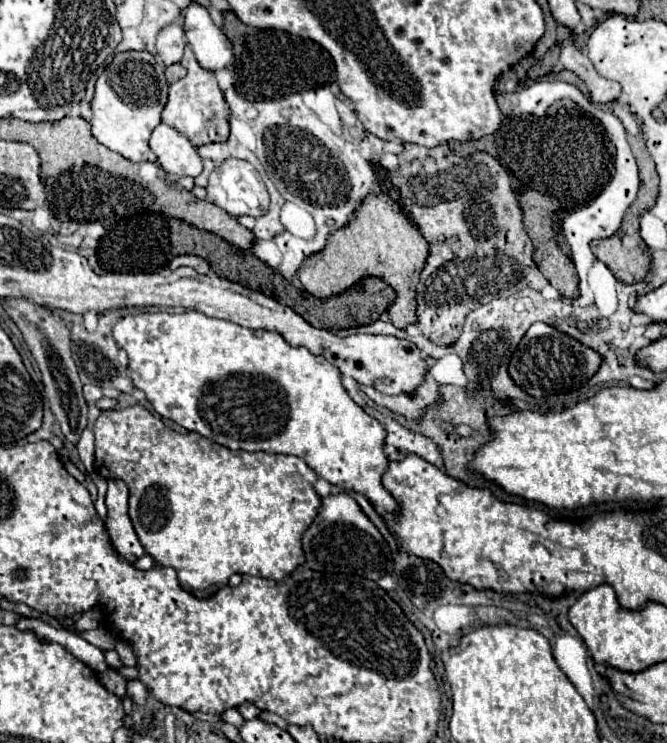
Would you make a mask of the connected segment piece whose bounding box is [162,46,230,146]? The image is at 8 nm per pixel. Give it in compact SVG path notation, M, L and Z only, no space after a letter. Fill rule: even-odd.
M190 46L184 50L184 58L180 64L188 70L188 74L170 84L168 88L168 102L162 110L162 122L176 128L180 134L184 134L194 146L208 144L208 142L224 142L228 140L230 126L228 126L228 104L224 100L222 90L216 84L216 78L210 70L202 68L192 52Z

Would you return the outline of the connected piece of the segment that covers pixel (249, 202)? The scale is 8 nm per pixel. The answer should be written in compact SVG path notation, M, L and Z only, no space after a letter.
M226 158L220 166L216 166L210 174L208 186L206 186L206 194L210 202L214 202L216 206L224 208L230 216L262 216L268 210L268 192L266 186L262 182L262 176L258 174L258 170L246 162L246 160L238 160L238 158Z

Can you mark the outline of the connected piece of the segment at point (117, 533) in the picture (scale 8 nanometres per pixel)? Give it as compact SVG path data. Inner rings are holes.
M108 480L106 508L108 508L106 516L108 534L118 554L130 562L144 556L144 548L128 516L128 486L122 480Z

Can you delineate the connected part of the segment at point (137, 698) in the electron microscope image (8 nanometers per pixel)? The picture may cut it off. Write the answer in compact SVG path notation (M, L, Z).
M128 680L126 682L126 698L130 698L132 704L144 706L148 700L148 688L140 680Z

